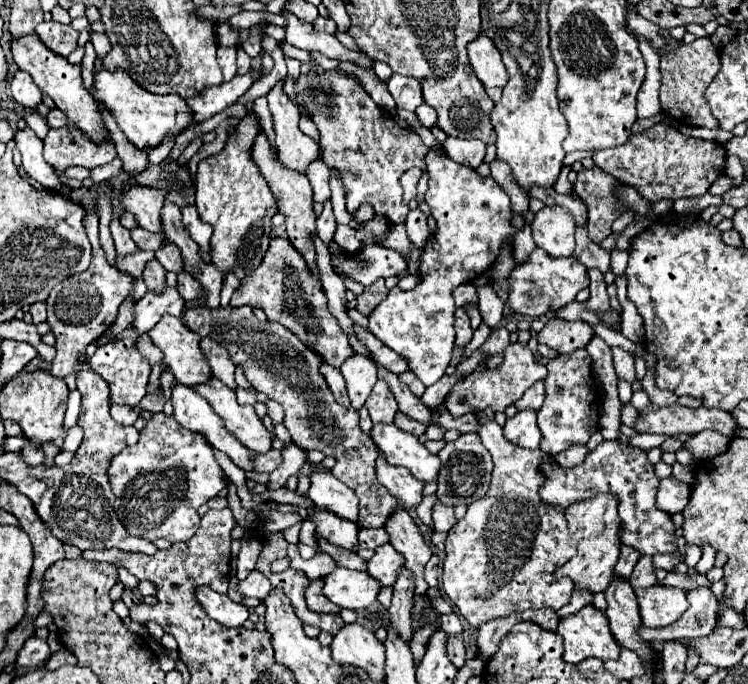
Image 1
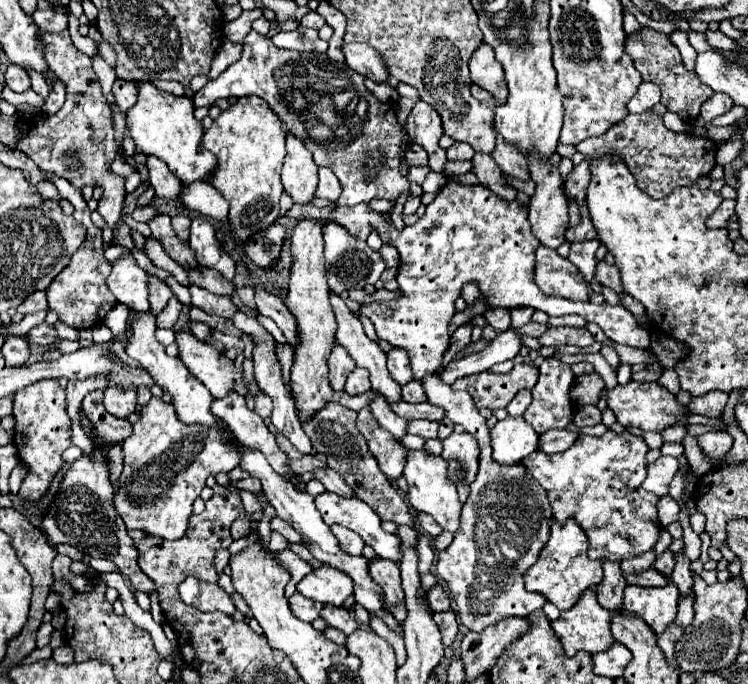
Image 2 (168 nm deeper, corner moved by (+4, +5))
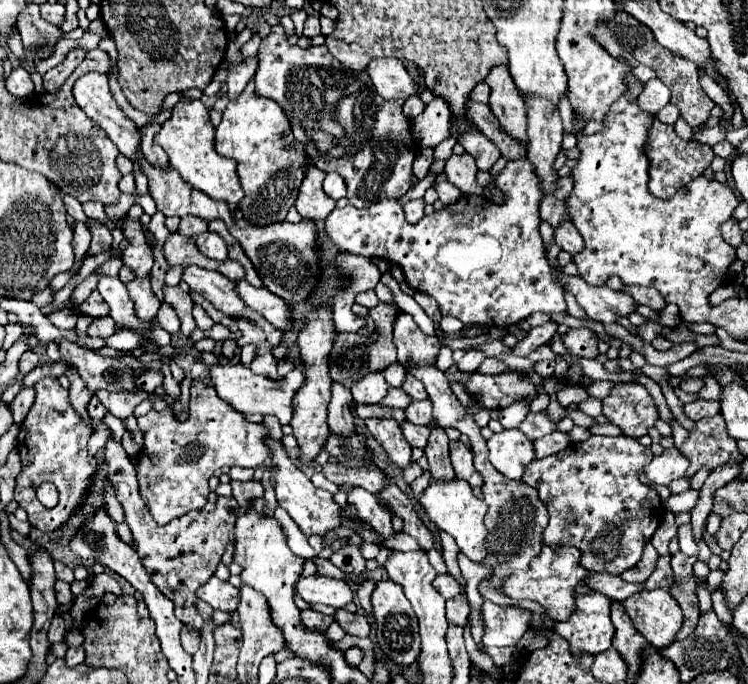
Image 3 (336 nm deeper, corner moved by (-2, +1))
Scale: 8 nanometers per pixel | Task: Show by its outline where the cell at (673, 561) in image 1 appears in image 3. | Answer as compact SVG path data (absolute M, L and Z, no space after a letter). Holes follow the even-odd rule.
M669 555L659 557L655 571L645 581L645 589L657 589L657 587L669 587L673 583L673 571L669 565Z

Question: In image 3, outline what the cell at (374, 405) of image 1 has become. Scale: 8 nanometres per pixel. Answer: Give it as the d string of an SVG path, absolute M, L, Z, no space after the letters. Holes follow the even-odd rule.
M407 421L401 425L403 427L403 435L407 439L407 443L411 447L419 447L419 449L425 449L427 445L427 439L431 435L431 429L429 427L421 427L421 425L409 425Z

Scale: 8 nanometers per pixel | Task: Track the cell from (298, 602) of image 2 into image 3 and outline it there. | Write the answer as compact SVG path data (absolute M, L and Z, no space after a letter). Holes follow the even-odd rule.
M313 609L301 611L301 619L303 619L305 629L309 629L309 631L325 631L333 623L333 617L323 615L319 611L313 611Z

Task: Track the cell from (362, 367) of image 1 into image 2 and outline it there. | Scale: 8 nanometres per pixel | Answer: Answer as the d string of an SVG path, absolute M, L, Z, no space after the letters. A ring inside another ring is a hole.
M357 367L357 369L347 377L345 391L347 391L349 395L361 395L361 393L371 391L371 381L369 381L369 373L367 373L367 369Z

